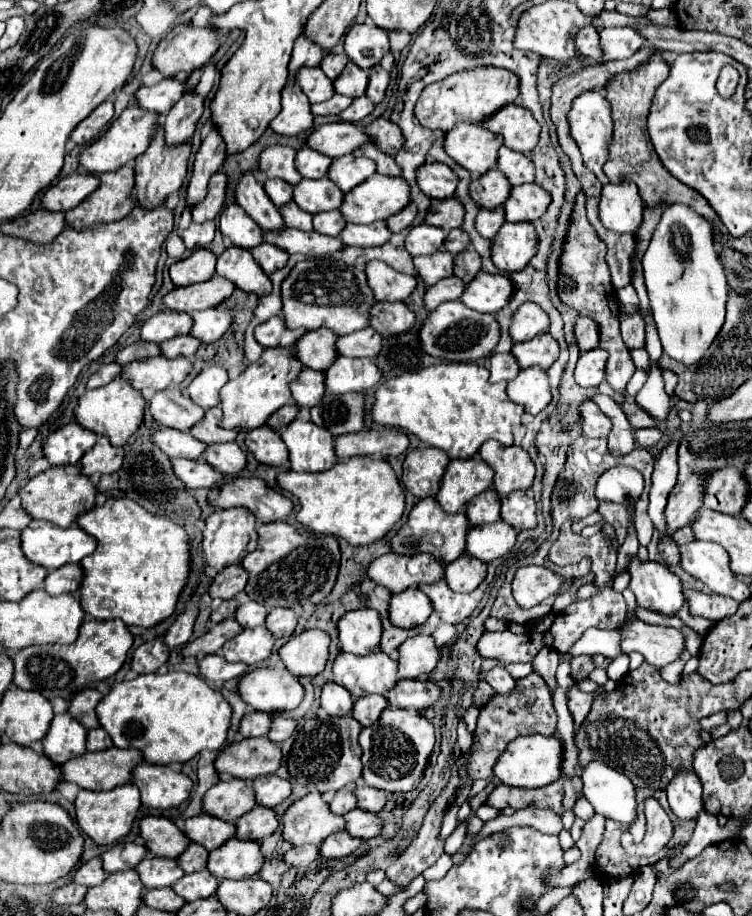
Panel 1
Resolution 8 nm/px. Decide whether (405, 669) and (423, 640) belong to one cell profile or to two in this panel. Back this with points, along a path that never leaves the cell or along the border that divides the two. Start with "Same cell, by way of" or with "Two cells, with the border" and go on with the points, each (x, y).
Same cell, by way of (412, 655)

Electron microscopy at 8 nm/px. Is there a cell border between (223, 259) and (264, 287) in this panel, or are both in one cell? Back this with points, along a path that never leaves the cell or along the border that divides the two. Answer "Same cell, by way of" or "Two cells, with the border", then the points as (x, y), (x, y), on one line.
Same cell, by way of (240, 273)

